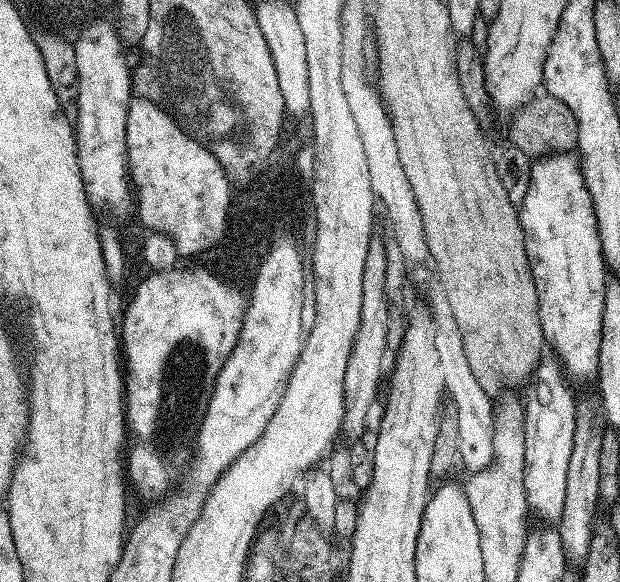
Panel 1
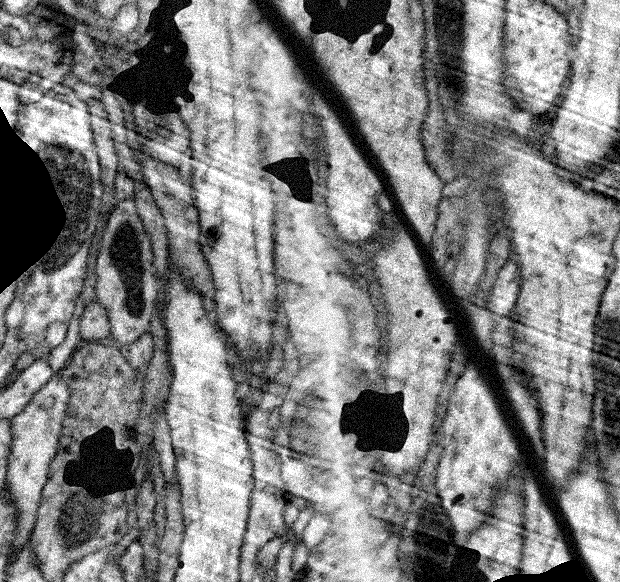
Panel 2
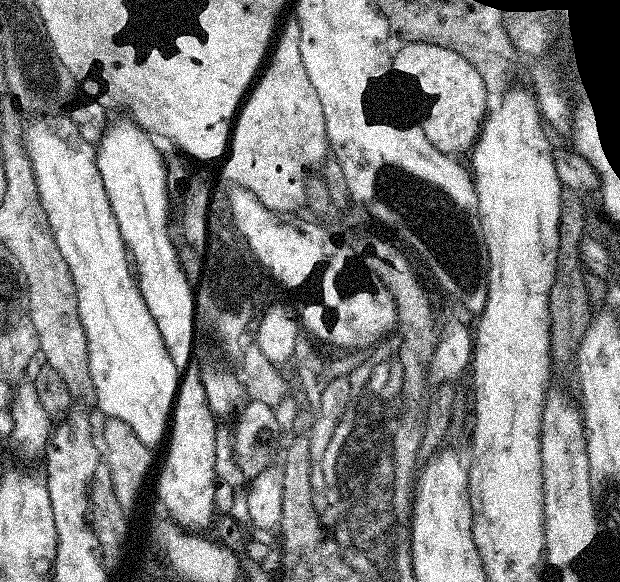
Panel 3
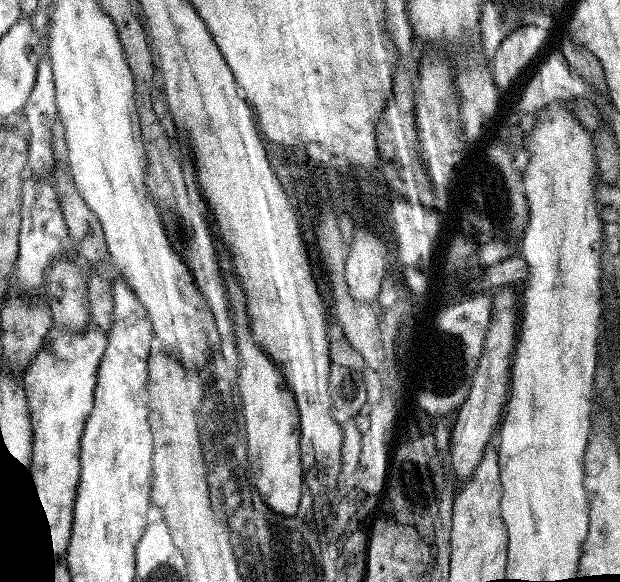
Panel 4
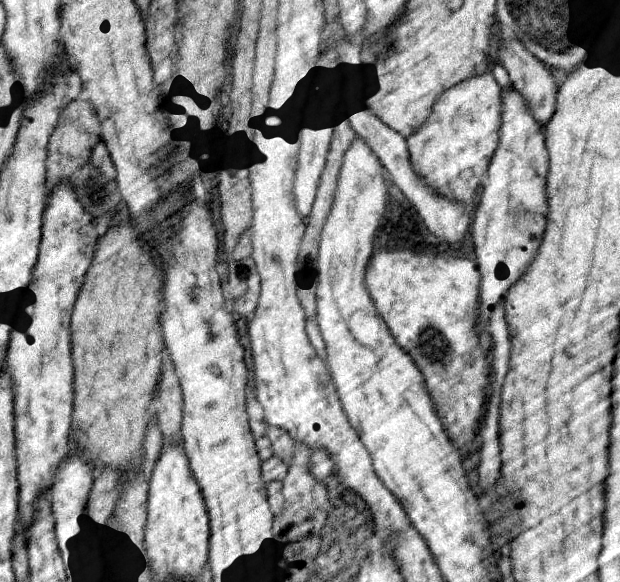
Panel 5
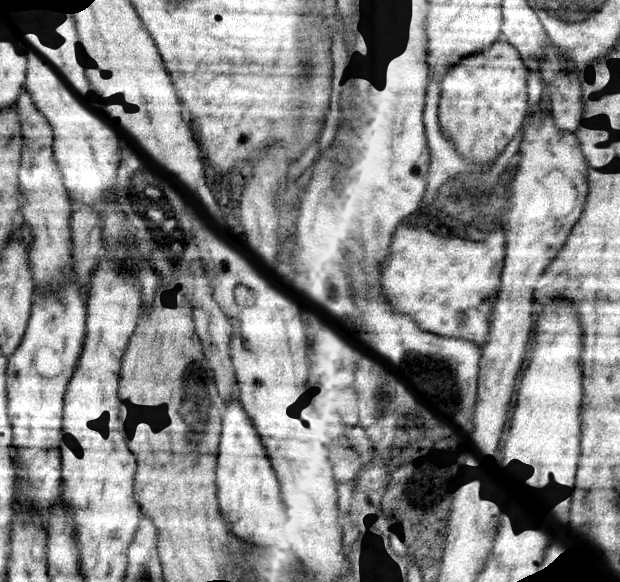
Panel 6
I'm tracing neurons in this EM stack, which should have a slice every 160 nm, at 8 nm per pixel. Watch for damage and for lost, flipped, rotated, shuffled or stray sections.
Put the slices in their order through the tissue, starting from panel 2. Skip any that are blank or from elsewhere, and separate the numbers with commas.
2, 3, 4, 6, 5, 1

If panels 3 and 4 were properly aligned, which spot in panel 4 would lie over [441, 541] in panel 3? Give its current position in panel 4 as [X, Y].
[477, 499]

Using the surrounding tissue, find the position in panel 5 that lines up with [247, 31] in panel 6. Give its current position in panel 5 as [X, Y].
[242, 14]

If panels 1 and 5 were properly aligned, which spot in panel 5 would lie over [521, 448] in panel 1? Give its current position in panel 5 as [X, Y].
[98, 448]

